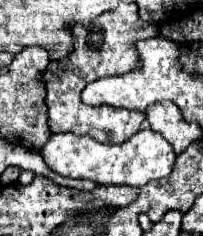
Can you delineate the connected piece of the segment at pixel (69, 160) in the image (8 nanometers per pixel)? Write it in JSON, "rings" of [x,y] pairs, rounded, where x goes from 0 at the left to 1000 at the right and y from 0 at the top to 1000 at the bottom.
{"rings":[[[690,551],[601,610],[502,610],[443,576],[256,568],[197,627],[197,653],[246,720],[335,754],[414,754],[512,788],[690,797],[729,763],[808,754],[847,729],[867,653],[847,619],[759,551]]]}

